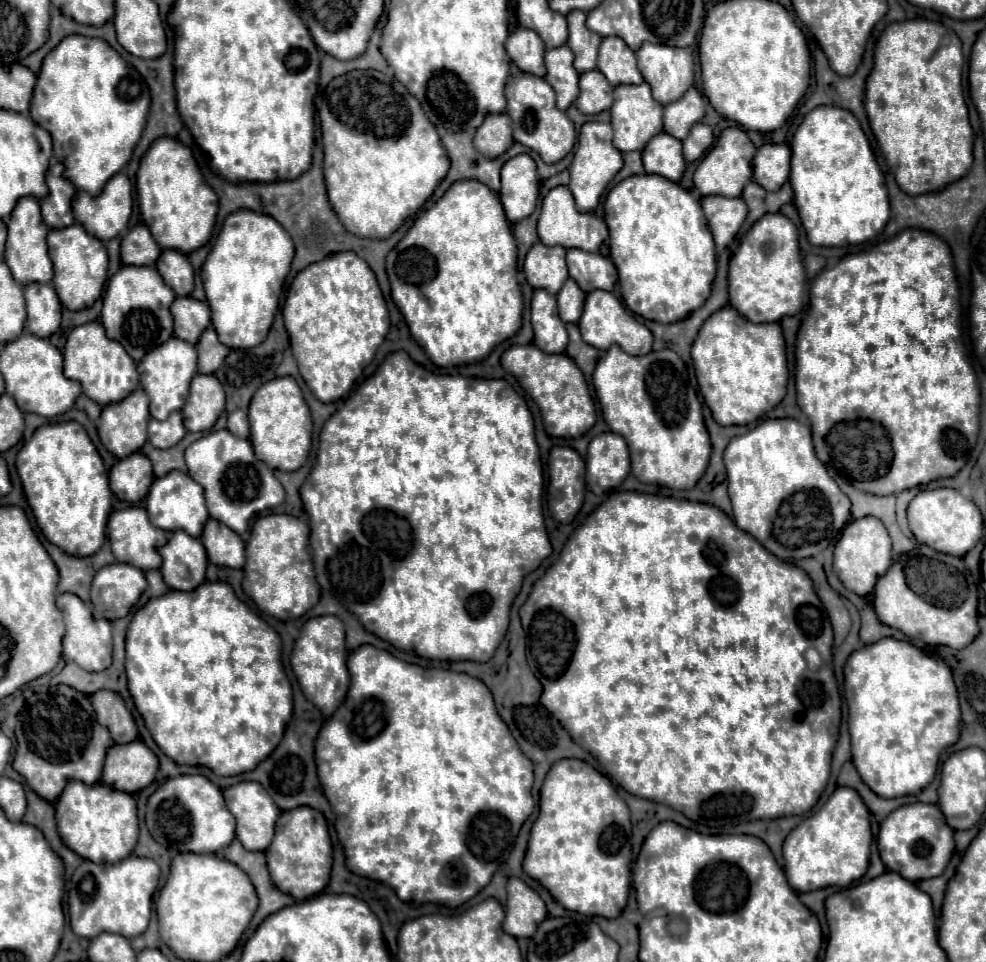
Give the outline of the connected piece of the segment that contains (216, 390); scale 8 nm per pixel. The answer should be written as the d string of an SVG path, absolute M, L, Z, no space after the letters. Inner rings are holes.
M196 375L192 379L188 403L182 409L188 431L208 431L220 417L226 405L224 387L214 375Z

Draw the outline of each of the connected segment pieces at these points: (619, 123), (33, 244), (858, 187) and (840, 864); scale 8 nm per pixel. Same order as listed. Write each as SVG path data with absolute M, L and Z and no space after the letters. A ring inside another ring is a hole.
M618 85L614 89L614 103L612 103L612 129L614 129L614 147L622 153L626 151L642 151L654 135L662 131L662 111L664 107L654 101L650 85Z
M24 197L20 203L16 203L10 223L8 223L8 241L6 241L6 255L4 261L8 263L14 279L22 285L26 283L50 283L52 281L52 261L48 257L48 245L46 245L48 225L44 223L40 215L40 203L38 199Z
M820 105L812 109L792 139L794 205L800 213L808 241L822 247L866 243L888 223L888 189L870 143L858 119L842 107Z
M838 787L820 811L804 819L784 841L784 871L794 891L806 893L822 887L848 887L858 881L870 861L870 811L856 789Z

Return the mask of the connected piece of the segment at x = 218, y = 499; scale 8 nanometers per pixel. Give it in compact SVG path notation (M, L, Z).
M228 429L214 431L186 449L186 465L190 477L206 491L206 507L210 517L244 533L256 515L270 511L284 501L284 487L266 463L260 463L248 439L236 439Z

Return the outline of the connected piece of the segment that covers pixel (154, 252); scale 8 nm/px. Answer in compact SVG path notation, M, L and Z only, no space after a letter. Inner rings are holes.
M146 225L132 227L122 237L122 263L124 265L154 265L162 249L152 239Z

